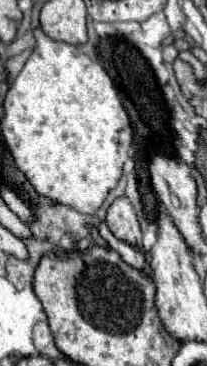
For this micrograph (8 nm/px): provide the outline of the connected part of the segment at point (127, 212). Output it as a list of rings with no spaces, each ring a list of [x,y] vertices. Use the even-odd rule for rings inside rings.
[[[117,197],[109,209],[107,209],[107,217],[105,217],[111,233],[129,243],[131,247],[141,247],[141,229],[139,229],[139,221],[137,215],[133,211],[133,205],[127,197]]]

